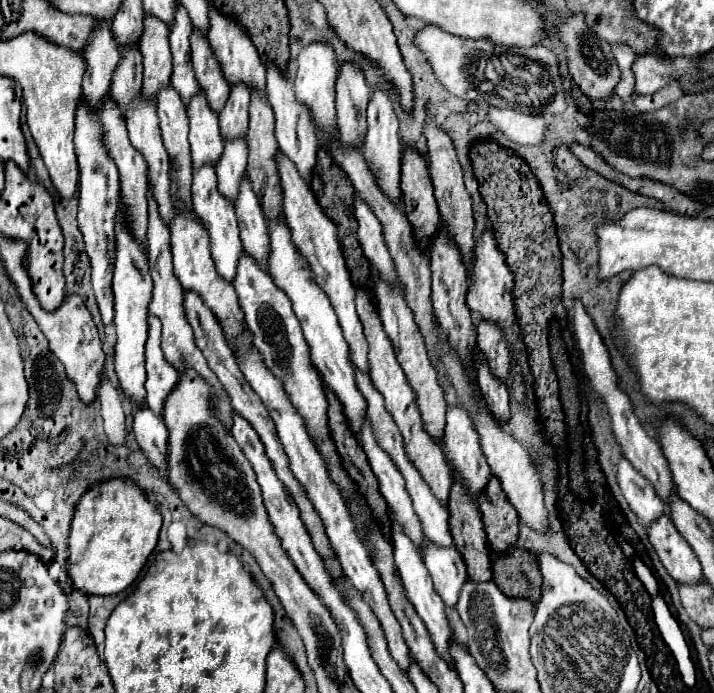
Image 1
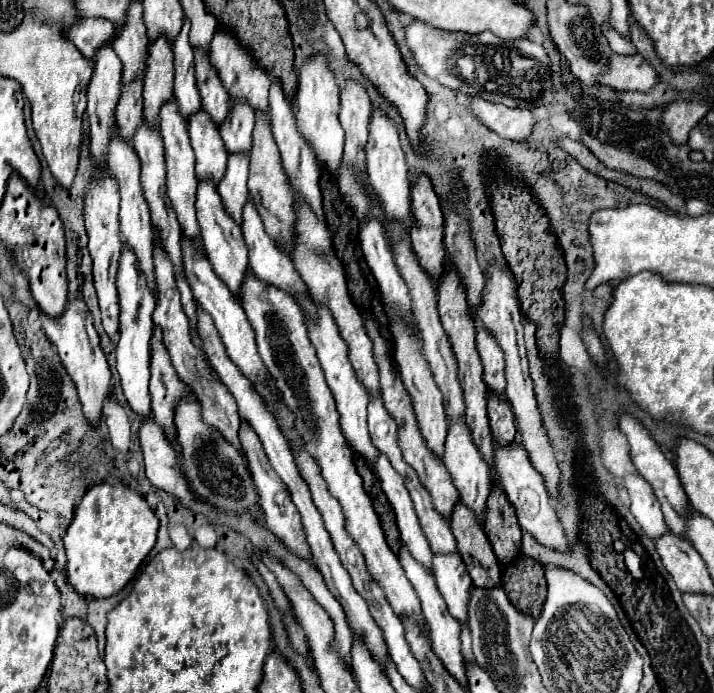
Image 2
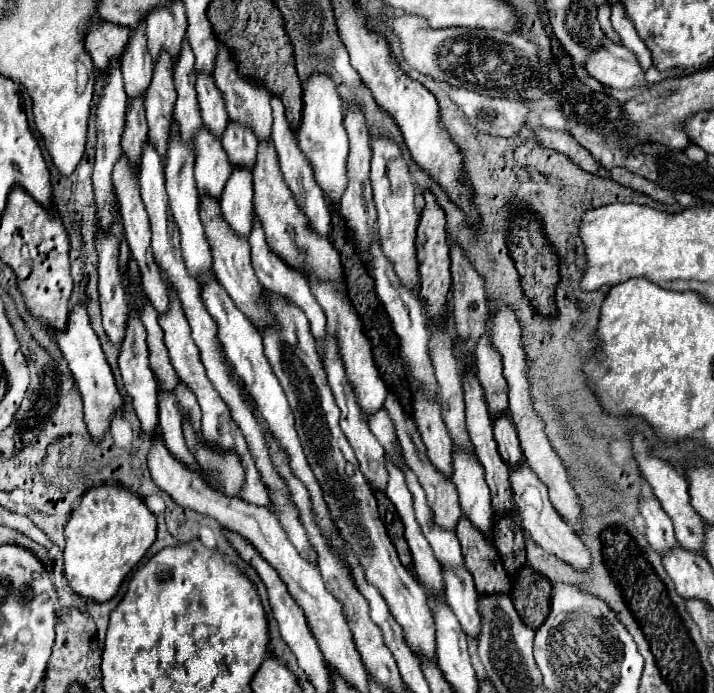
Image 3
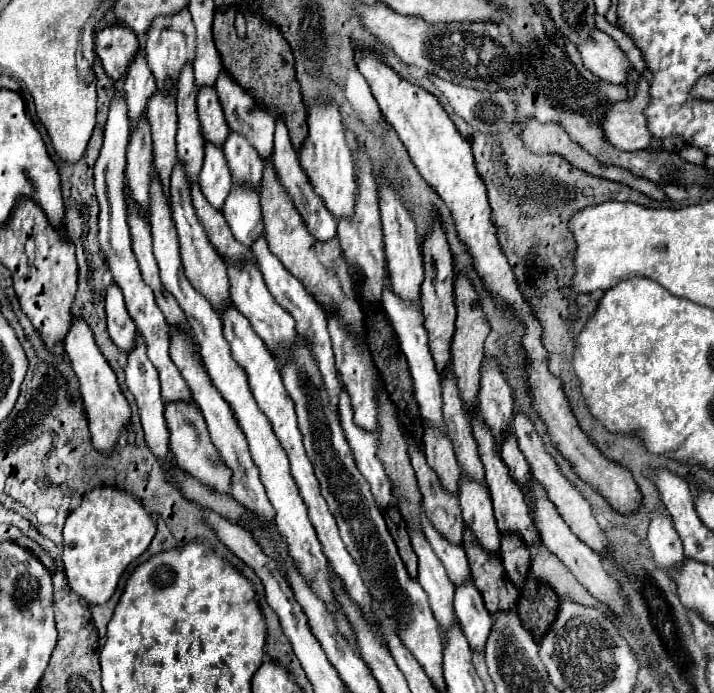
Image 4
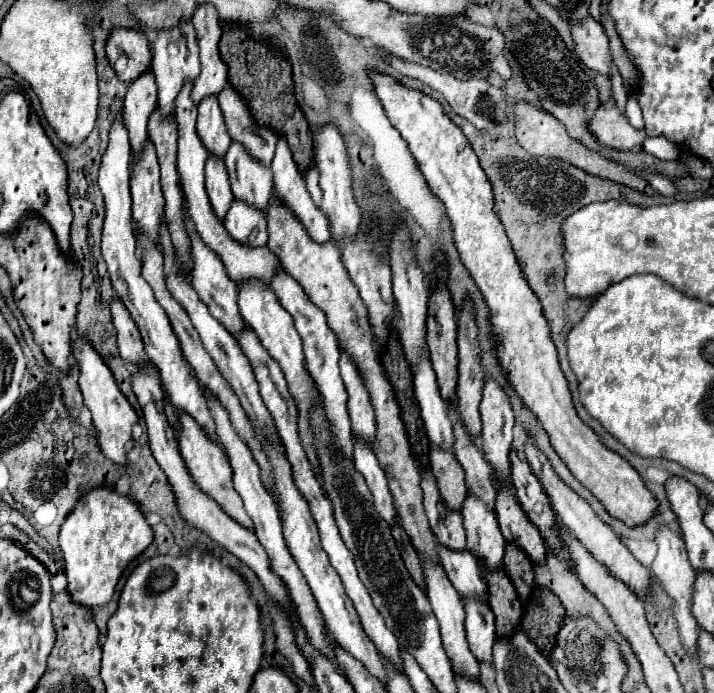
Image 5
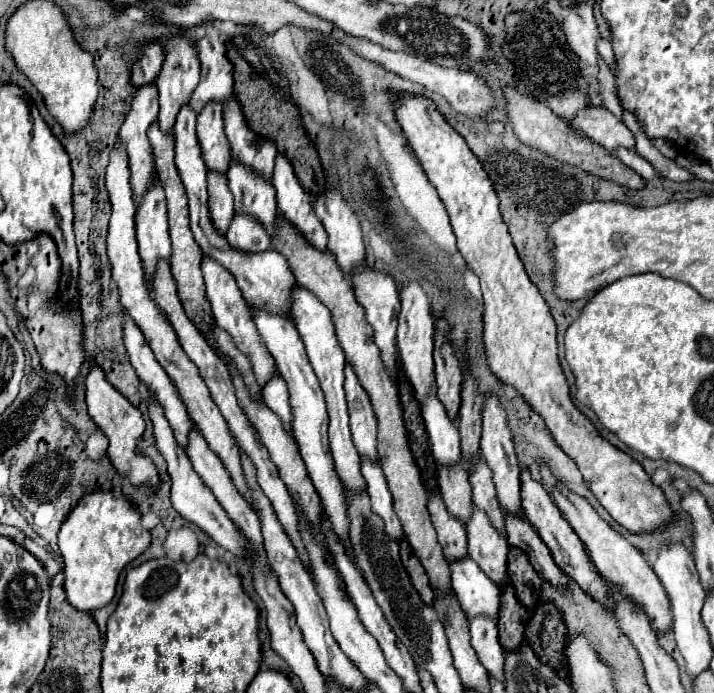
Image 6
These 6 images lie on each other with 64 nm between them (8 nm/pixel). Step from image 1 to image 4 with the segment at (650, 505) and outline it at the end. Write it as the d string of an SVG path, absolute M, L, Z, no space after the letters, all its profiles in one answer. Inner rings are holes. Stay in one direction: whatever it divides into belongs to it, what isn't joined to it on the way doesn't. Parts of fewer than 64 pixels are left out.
M654 510L650 514L648 544L656 558L656 566L660 566L664 570L668 570L668 568L676 566L680 560L684 560L682 542L672 526L672 520L670 520L670 516L666 516L660 510Z

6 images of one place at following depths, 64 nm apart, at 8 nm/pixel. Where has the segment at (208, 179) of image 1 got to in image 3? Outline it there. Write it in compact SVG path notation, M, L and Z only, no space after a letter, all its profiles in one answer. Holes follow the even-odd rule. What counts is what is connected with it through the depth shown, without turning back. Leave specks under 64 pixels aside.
M200 194L200 220L204 224L204 232L208 236L208 244L212 244L212 262L216 264L216 278L218 282L226 288L228 296L234 300L234 304L258 326L262 328L264 324L270 322L270 314L266 306L262 304L262 284L256 280L252 264L250 264L250 246L248 240L242 236L236 236L232 232L230 224L220 216L220 202L212 196Z

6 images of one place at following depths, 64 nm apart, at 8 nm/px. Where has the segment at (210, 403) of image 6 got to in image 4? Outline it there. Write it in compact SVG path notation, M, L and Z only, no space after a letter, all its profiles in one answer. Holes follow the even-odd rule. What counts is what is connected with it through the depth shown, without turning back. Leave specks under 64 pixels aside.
M116 90L114 98L110 100L108 106L108 120L104 124L104 142L100 156L94 166L94 188L96 188L96 198L100 204L100 216L98 216L98 230L100 230L100 250L104 260L108 260L108 268L112 272L114 282L120 286L128 314L136 322L138 330L142 332L146 346L148 346L148 358L152 360L154 368L160 374L160 386L162 386L162 398L164 402L172 400L190 400L190 388L186 386L184 378L180 376L178 368L170 360L168 354L168 322L164 320L164 314L154 302L152 290L142 282L140 268L136 262L136 256L132 252L132 242L130 242L130 230L126 222L126 196L124 196L124 166L126 166L126 146L128 146L128 134L130 134L130 120L128 120L128 110L124 104L124 92Z

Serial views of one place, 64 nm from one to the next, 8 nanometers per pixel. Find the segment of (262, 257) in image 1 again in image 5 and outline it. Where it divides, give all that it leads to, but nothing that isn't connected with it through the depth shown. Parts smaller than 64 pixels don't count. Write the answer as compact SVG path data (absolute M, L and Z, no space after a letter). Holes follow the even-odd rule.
M276 268L276 272L272 274L270 280L270 288L274 290L276 298L280 300L280 304L292 314L296 330L304 342L304 356L306 356L306 364L308 364L308 372L312 372L312 378L316 380L316 386L320 390L320 394L324 396L324 410L328 414L328 420L332 422L332 428L336 432L336 444L340 446L340 450L344 452L344 456L352 458L352 430L350 430L350 420L348 420L348 412L346 412L346 388L342 384L340 378L340 370L338 370L338 340L336 334L330 330L330 326L326 324L326 314L306 296L304 288L300 288L300 284L282 268Z

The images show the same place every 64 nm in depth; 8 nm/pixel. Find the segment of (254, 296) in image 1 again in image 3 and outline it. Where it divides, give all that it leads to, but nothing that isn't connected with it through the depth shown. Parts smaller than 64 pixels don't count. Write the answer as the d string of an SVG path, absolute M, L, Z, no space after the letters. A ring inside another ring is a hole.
M264 290L264 300L268 300L268 308L276 308L276 316L280 316L280 328L272 328L272 332L260 332L264 342L264 356L268 358L280 386L286 392L288 404L296 418L296 432L300 436L308 464L312 466L312 472L324 490L328 510L336 518L346 542L358 554L360 564L366 572L366 580L376 586L388 602L388 608L396 622L402 626L412 652L432 658L436 656L436 630L432 614L426 606L426 594L412 578L412 574L400 564L398 554L378 516L376 498L372 496L370 486L360 472L360 466L356 464L354 450L340 430L340 408L336 406L336 400L326 382L326 372L316 354L316 340L312 340L312 332L308 332L308 320L304 312L296 308L296 304L288 304L288 300L282 302L268 290Z

